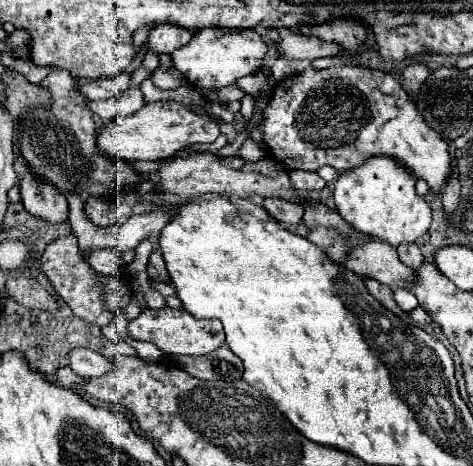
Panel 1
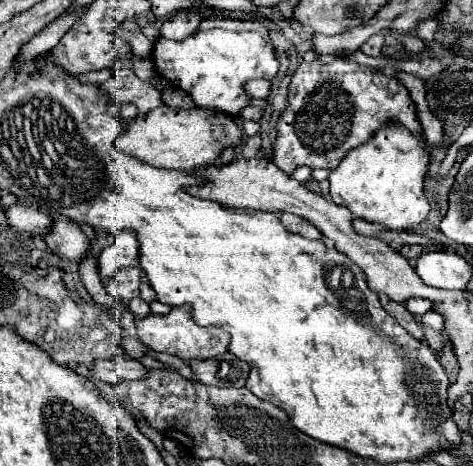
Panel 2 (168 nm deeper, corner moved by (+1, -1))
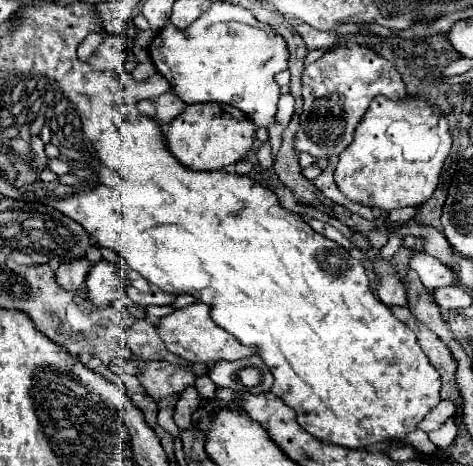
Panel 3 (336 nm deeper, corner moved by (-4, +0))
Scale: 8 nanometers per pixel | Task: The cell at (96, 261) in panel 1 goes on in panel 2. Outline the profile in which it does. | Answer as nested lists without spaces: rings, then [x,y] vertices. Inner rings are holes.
[[[123,268],[115,276],[107,278],[105,280],[107,292],[111,292],[115,298],[119,298],[123,302],[129,302],[131,298],[139,296],[141,276],[139,274],[133,274],[133,270],[139,270],[139,268]]]

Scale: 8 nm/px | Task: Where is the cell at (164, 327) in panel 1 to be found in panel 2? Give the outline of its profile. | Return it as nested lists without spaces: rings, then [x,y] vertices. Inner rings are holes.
[[[179,306],[173,308],[169,314],[165,316],[157,316],[157,314],[149,314],[141,320],[135,320],[137,326],[137,338],[151,350],[155,352],[167,352],[167,354],[177,354],[183,360],[207,360],[207,358],[215,358],[219,354],[223,354],[227,350],[229,344],[229,334],[221,328],[201,328],[195,322],[191,322],[189,310],[187,306]]]

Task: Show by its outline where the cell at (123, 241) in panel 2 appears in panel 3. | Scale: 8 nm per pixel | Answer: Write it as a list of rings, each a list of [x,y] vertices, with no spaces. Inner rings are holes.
[[[98,261],[86,279],[86,291],[88,299],[96,309],[112,305],[116,299],[124,297],[124,285],[122,285],[122,273],[116,267],[116,263],[108,261]]]

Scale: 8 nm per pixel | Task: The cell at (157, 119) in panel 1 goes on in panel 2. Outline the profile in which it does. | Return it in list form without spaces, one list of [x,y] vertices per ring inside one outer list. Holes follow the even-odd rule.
[[[161,104],[159,108],[137,116],[125,124],[117,136],[117,148],[129,156],[135,156],[157,168],[173,168],[193,172],[211,166],[225,146],[237,146],[241,138],[239,126],[227,114],[215,114],[215,110],[175,110]]]

